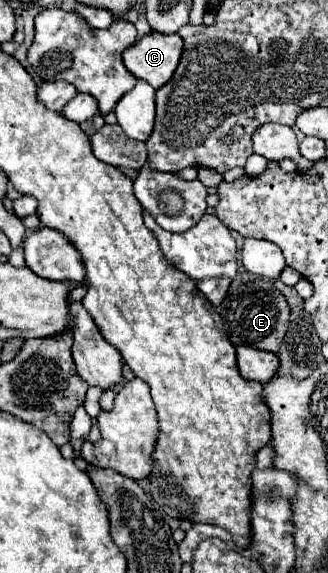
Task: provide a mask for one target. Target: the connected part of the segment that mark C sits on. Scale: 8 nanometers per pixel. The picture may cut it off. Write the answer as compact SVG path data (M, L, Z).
M152 31L130 45L122 59L126 69L138 77L148 81L154 89L162 87L170 75L174 73L182 53L182 37L178 33L166 35Z

